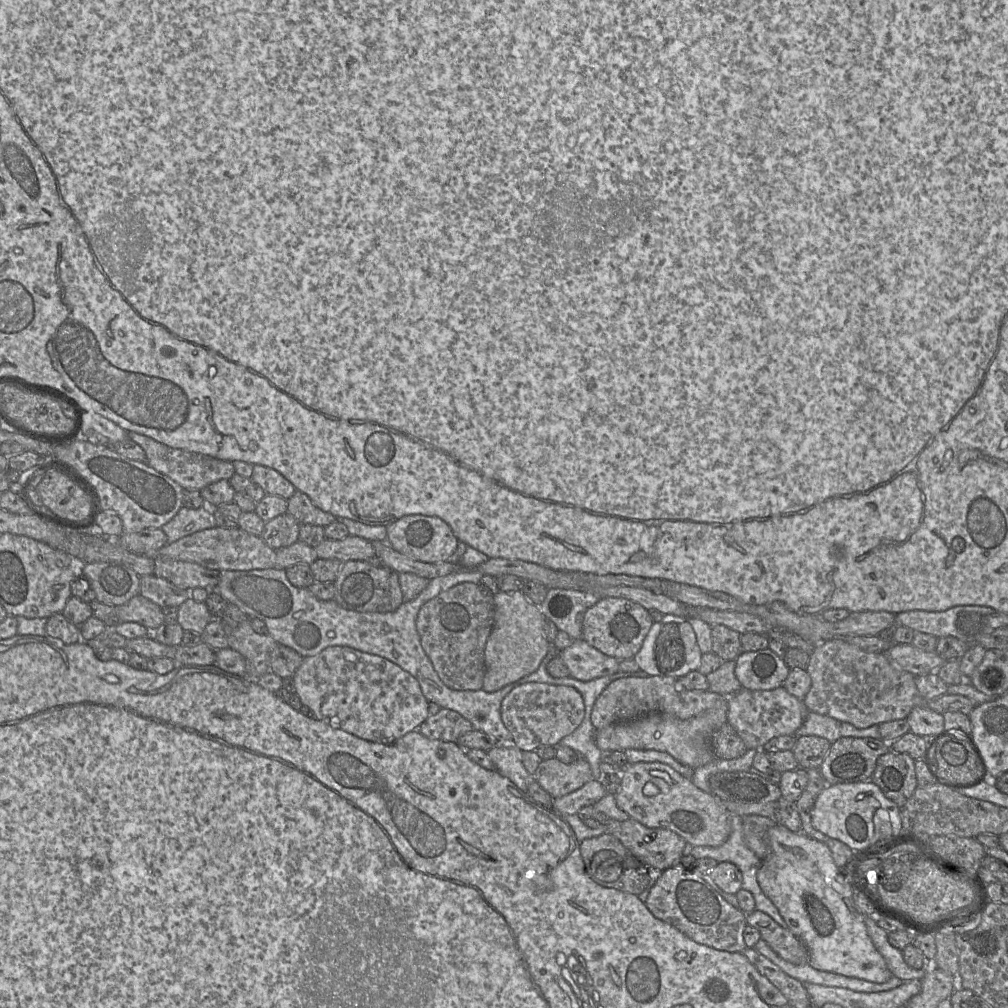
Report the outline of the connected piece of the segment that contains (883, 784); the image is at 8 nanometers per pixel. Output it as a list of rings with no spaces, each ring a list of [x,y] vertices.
[[[888,751],[878,758],[871,781],[888,799],[901,806],[918,787],[915,760],[908,754]]]

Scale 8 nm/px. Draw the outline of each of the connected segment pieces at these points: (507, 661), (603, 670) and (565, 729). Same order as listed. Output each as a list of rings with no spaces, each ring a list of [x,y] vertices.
[[[522,591],[502,592],[493,596],[495,622],[485,646],[485,676],[482,689],[495,692],[535,672],[549,650],[544,632],[545,616]]]
[[[577,639],[567,648],[559,651],[570,676],[580,681],[590,681],[619,672],[619,660],[608,656],[584,639]]]
[[[528,682],[513,688],[502,700],[501,719],[520,750],[535,751],[540,746],[557,746],[583,721],[585,706],[575,688],[564,685]]]

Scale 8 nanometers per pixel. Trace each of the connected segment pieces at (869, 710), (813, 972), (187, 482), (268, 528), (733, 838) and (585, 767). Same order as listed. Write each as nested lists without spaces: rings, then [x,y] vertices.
[[[832,639],[817,643],[810,652],[806,672],[810,675],[812,681],[811,688],[803,699],[807,709],[810,712],[850,723],[858,729],[906,719],[916,707],[927,707],[941,714],[961,712],[969,715],[976,706],[972,700],[962,695],[945,694],[931,700],[925,700],[917,689],[915,676],[894,665],[887,658],[886,653],[866,652],[846,640]]]
[[[762,938],[755,945],[755,949],[781,968],[787,975],[802,983],[841,987],[856,992],[881,992],[894,989],[904,982],[903,980],[892,976],[891,979],[884,983],[874,983],[854,977],[817,970],[809,964],[795,965],[781,958]]]
[[[127,431],[127,433],[131,440],[143,448],[146,454],[146,463],[150,467],[165,474],[185,490],[200,491],[219,480],[229,480],[236,473],[230,461],[185,449],[173,448],[133,431]]]
[[[288,512],[265,522],[261,537],[272,549],[287,547],[298,541],[300,523]]]
[[[730,814],[730,826],[731,826],[731,834],[729,838],[718,847],[706,847],[706,846],[693,846],[690,849],[690,854],[695,859],[701,858],[712,858],[719,862],[731,862],[737,866],[742,875],[742,888],[752,893],[756,909],[760,911],[765,910],[766,913],[770,914],[769,916],[781,927],[785,928],[783,924],[781,924],[777,920],[777,915],[780,915],[778,909],[772,903],[772,901],[764,894],[762,889],[760,888],[757,881],[757,872],[761,866],[762,860],[758,858],[758,856],[746,845],[744,836],[743,836],[743,818],[739,815]]]
[[[579,756],[570,764],[563,763],[556,757],[542,760],[534,779],[553,798],[557,798],[581,788],[594,778],[587,760]]]

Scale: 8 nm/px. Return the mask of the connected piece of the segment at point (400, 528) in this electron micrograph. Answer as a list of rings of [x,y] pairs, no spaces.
[[[407,515],[387,526],[386,542],[399,553],[426,563],[446,562],[456,551],[459,540],[451,527],[436,516]]]

